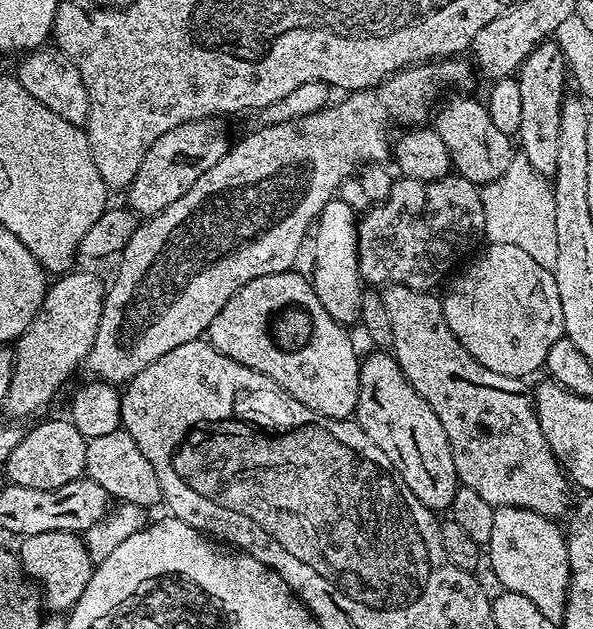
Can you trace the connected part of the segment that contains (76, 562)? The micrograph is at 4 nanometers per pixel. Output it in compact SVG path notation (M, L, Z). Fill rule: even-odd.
M49 531L29 535L18 542L17 556L23 572L41 586L41 596L51 611L69 611L81 599L91 578L93 562L87 554L86 540L77 533Z

